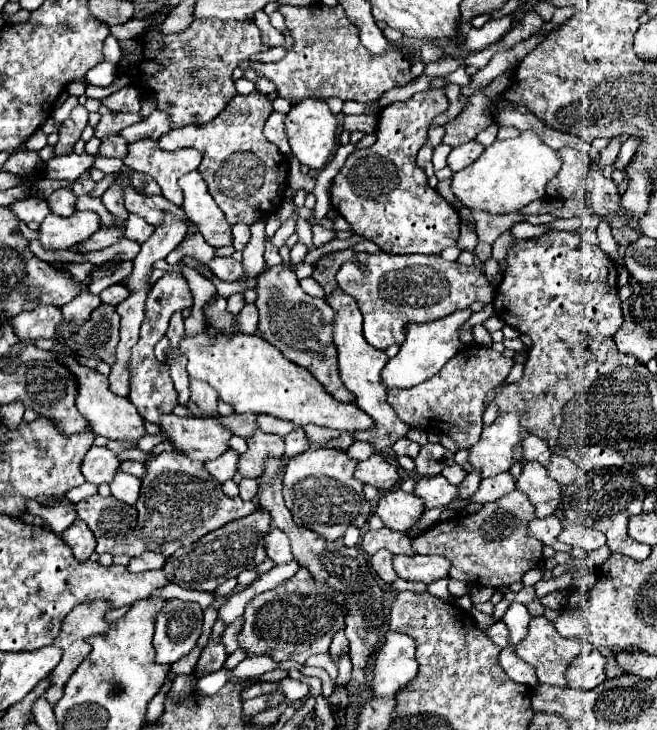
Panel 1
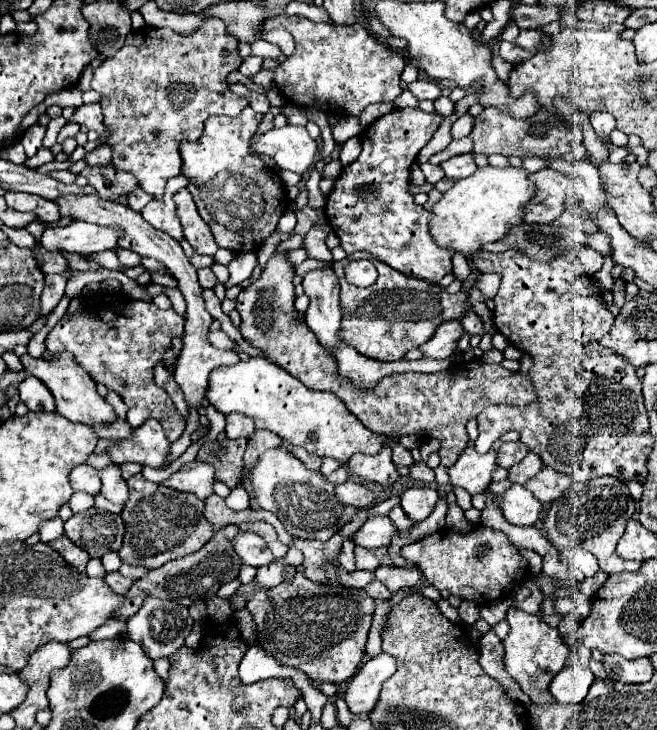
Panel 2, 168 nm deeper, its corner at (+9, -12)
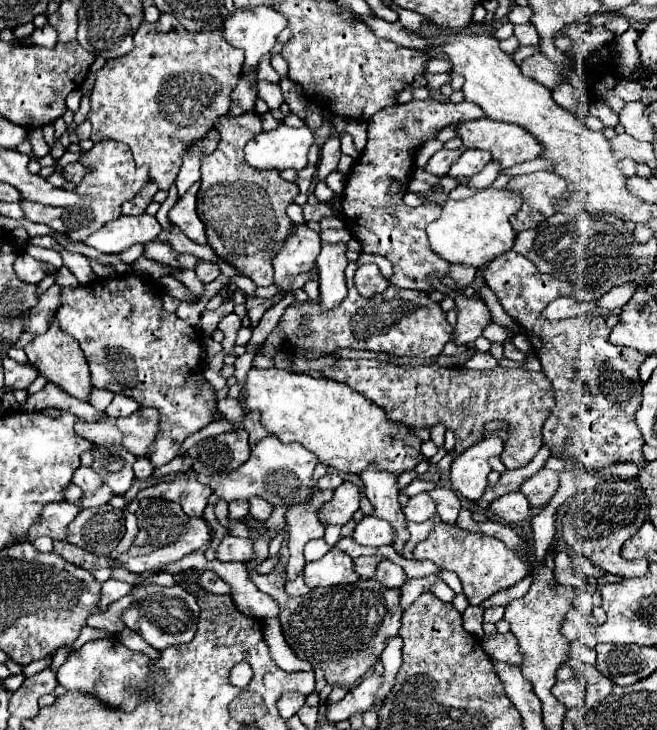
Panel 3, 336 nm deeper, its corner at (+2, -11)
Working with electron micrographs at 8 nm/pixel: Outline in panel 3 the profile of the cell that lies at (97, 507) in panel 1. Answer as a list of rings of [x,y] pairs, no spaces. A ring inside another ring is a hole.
[[[112,505],[80,511],[68,525],[66,541],[94,555],[110,555],[124,537],[124,513]]]

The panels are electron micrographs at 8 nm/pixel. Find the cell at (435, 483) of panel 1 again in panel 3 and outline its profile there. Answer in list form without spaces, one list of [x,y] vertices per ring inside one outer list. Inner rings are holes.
[[[420,493],[416,497],[410,497],[410,503],[404,507],[404,515],[408,521],[424,523],[436,513],[436,503],[428,493]]]

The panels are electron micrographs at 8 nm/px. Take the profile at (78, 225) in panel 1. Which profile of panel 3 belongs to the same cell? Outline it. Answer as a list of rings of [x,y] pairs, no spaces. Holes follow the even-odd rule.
[[[142,213],[136,217],[118,217],[106,223],[100,231],[92,233],[84,243],[98,249],[100,253],[120,253],[134,243],[148,243],[158,237],[162,231],[154,215]]]

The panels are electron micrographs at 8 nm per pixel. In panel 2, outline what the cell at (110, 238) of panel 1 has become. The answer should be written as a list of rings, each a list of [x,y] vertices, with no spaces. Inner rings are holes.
[[[35,246],[35,252],[39,258],[41,272],[57,274],[57,272],[65,272],[69,268],[69,262],[61,252],[43,252],[43,248],[39,248],[39,246]]]

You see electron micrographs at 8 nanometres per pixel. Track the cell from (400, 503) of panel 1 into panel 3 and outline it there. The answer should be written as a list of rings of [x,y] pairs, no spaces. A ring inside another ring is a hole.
[[[366,515],[354,529],[352,539],[358,545],[370,545],[370,547],[380,547],[380,545],[392,545],[392,527],[388,521],[382,521],[378,517]]]

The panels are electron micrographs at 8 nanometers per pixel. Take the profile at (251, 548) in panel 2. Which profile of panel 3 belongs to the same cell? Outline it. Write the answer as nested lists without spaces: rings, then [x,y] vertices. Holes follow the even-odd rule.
[[[226,535],[222,539],[222,543],[216,547],[216,559],[220,559],[220,561],[242,561],[242,563],[246,563],[252,557],[254,557],[254,549],[252,549],[250,539]]]

